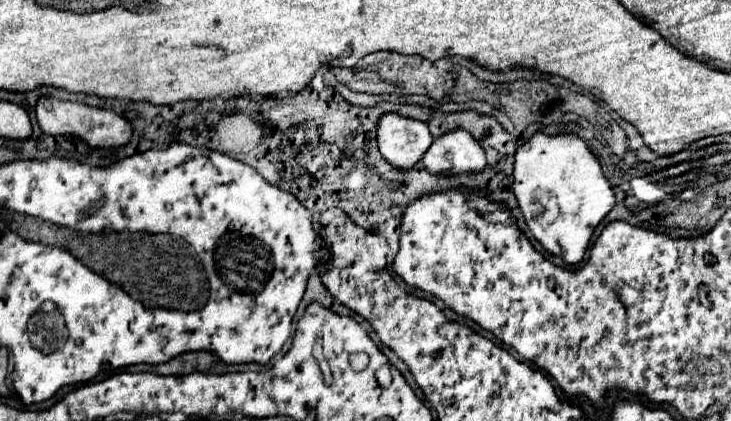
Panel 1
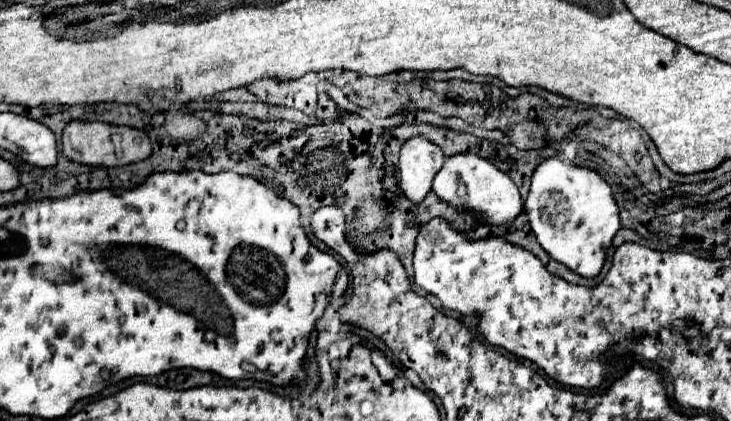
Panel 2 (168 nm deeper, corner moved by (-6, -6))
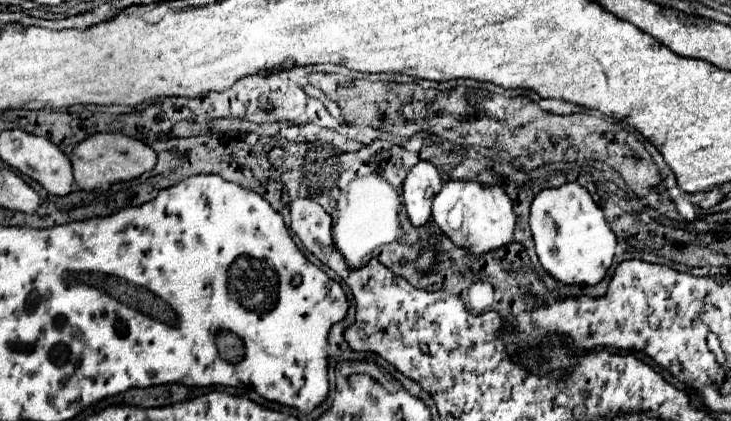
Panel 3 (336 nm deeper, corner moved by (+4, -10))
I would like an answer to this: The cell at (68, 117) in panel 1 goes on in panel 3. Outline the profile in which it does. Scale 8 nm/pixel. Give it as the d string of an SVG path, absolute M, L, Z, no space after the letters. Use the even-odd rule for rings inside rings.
M95 133L73 147L69 161L73 167L73 177L77 187L85 191L93 191L93 189L107 189L111 183L137 179L139 175L155 167L157 155L143 141L123 137L121 133Z

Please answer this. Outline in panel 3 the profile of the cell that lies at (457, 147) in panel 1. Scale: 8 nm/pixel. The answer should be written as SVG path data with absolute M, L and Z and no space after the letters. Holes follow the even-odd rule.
M449 179L433 197L433 221L455 245L483 255L511 243L515 213L509 195L501 187L483 185L473 179Z

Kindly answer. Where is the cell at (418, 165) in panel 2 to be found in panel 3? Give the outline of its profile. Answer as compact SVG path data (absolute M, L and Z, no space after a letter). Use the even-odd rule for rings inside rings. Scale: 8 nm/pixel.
M419 161L403 179L403 205L415 227L431 217L431 199L441 189L441 175L431 161Z

